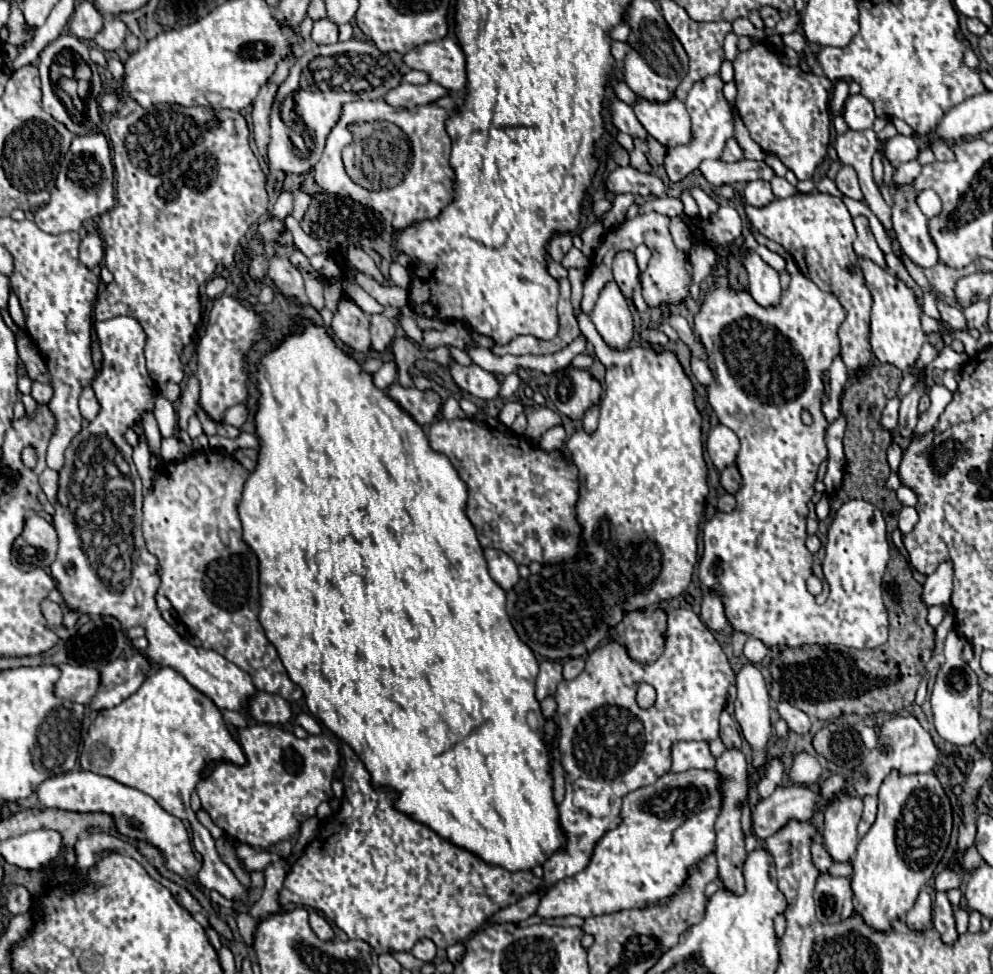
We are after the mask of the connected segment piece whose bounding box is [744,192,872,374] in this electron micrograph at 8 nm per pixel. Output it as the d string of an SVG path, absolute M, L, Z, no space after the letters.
M812 192L812 194L794 194L790 198L774 198L770 204L756 208L750 204L744 204L746 218L750 224L768 240L778 242L784 246L786 252L792 254L796 260L798 268L812 278L812 282L826 290L832 292L842 308L846 310L846 320L842 322L838 330L840 338L840 354L842 360L848 368L850 374L856 374L858 370L866 368L870 364L872 352L868 344L868 334L870 334L870 306L872 298L868 288L864 286L864 276L856 268L856 274L848 274L848 264L856 266L856 254L852 250L852 242L856 238L856 230L852 224L852 216L844 202L836 196L822 194L822 192Z

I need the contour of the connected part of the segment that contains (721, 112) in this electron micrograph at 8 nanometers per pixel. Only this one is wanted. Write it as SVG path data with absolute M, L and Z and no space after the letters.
M718 74L704 78L702 82L696 82L686 98L686 110L690 114L692 120L692 134L694 138L690 142L686 142L686 146L674 146L668 148L668 154L664 158L664 166L666 172L670 176L672 182L682 180L684 176L688 176L694 168L700 166L700 162L704 158L720 158L722 148L726 144L726 140L734 134L734 126L732 126L732 114L730 114L730 104L726 102L724 94L722 94L722 86L724 82L720 80Z

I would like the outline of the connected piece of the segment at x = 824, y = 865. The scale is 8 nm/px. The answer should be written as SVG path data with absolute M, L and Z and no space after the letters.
M814 842L812 844L812 860L814 860L814 864L816 864L816 868L818 870L828 870L830 866L832 866L832 858L830 858L830 854L828 854L828 850L826 850L826 846L824 844L820 844L820 842Z

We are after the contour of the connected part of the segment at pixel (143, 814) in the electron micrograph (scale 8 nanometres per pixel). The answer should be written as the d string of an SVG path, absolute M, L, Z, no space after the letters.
M72 770L72 772L54 776L54 778L48 778L46 782L42 782L42 786L36 790L36 796L38 796L38 802L48 808L60 808L60 810L70 810L70 812L112 814L120 834L136 838L136 840L146 840L146 842L154 844L156 848L160 848L166 858L166 866L186 880L194 878L200 870L200 862L194 856L190 836L188 836L182 820L178 820L176 816L162 810L162 806L154 798L150 798L148 794L144 794L136 788L124 786L108 776L100 776L94 772Z

